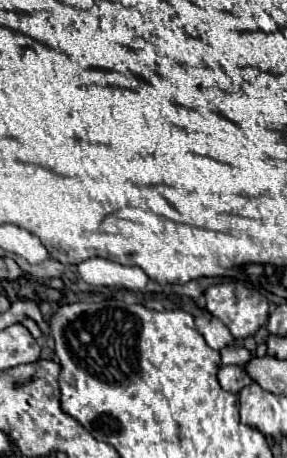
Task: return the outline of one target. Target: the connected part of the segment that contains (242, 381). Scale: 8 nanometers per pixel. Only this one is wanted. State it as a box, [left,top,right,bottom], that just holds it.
[219,365,253,393]

